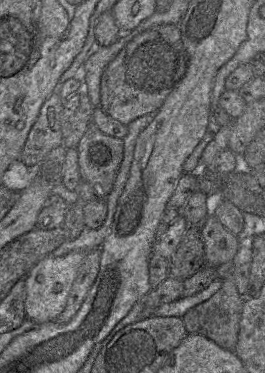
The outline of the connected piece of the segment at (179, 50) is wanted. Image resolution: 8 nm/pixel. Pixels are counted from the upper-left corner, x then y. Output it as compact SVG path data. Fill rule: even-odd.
M178 25L154 26L129 41L106 66L100 80L100 108L128 125L143 115L155 114L183 78L188 57Z

